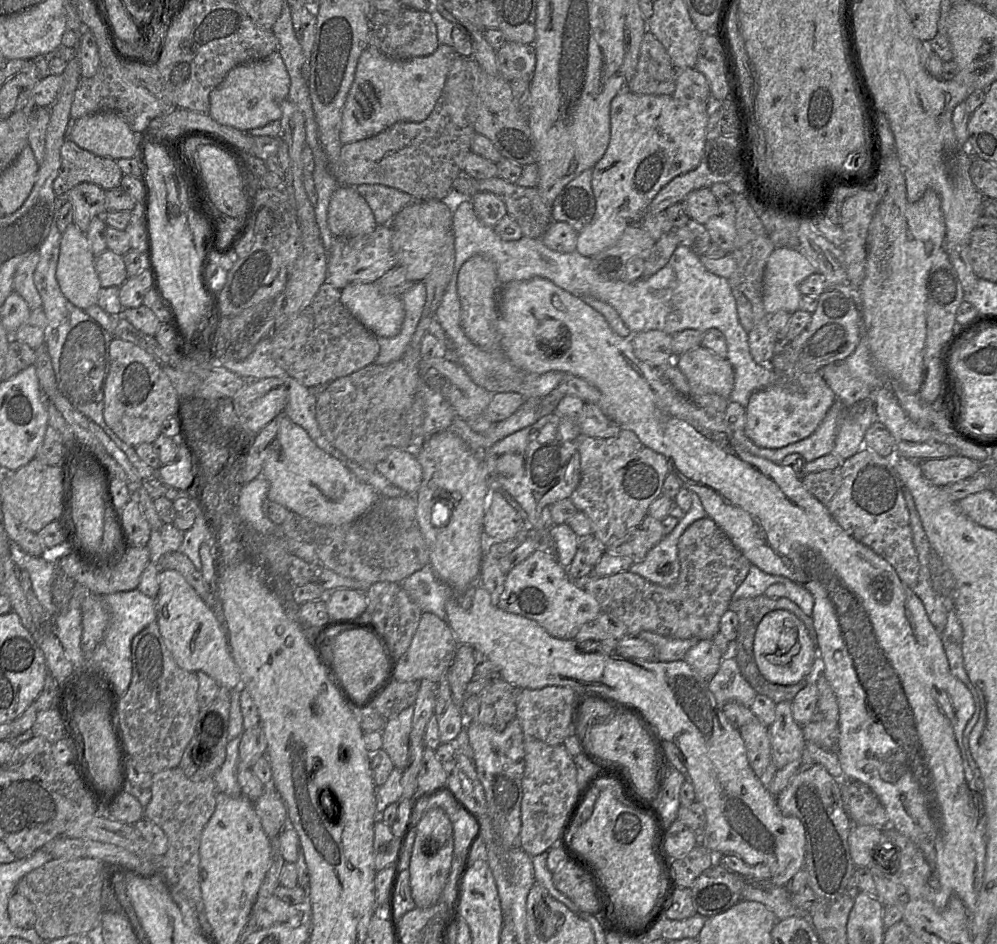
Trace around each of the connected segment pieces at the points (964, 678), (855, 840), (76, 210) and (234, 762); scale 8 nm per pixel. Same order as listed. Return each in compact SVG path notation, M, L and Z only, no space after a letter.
M949 607L947 622L944 630L940 635L942 638L943 648L945 650L945 654L949 663L950 671L967 687L973 698L975 710L964 728L962 743L970 770L979 770L969 749L969 735L978 721L980 714L980 702L977 692L964 668L962 653L963 628L954 608Z
M851 825L848 837L849 850L852 860L856 867L870 868L877 865L876 853L880 848L873 852L873 848L880 846L888 841L883 827Z
M83 182L65 194L73 206L73 222L84 234L94 217L106 213L105 191L98 185Z
M241 735L227 743L225 760L213 777L216 782L218 792L225 793L231 797L243 795L236 776L239 763L238 746L240 741Z

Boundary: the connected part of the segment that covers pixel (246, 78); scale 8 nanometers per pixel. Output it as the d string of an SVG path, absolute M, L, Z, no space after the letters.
M278 51L231 69L210 93L209 115L218 123L248 131L280 120L282 104L288 98L290 77Z

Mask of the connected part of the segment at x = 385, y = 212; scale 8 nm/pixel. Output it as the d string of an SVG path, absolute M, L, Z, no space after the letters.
M360 184L355 188L370 206L377 225L387 225L401 209L419 201L406 192L381 184Z

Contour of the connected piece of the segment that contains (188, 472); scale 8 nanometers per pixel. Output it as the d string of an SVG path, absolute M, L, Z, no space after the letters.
M184 432L177 433L178 450L175 459L158 469L158 478L163 484L187 490L193 481L193 452Z

